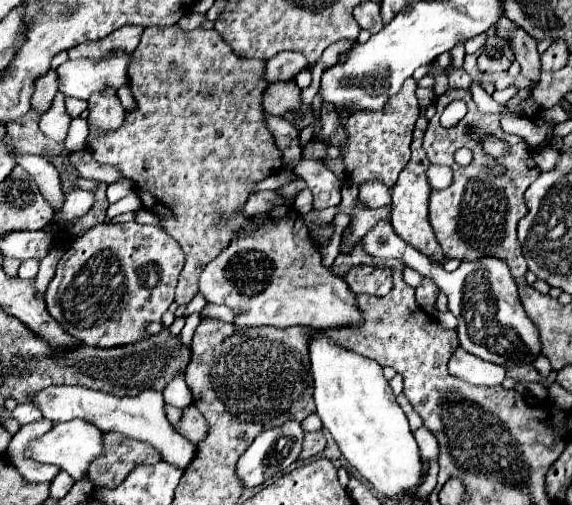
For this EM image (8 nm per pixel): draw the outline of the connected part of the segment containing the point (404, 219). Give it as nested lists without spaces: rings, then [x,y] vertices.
[[[420,117],[416,121],[416,127],[414,127],[414,139],[412,139],[412,157],[408,161],[408,165],[402,169],[396,185],[392,187],[392,227],[396,231],[398,237],[402,237],[406,243],[410,243],[412,247],[416,247],[418,251],[422,251],[424,255],[430,255],[438,261],[444,259],[442,255],[442,249],[436,241],[436,235],[430,227],[430,221],[428,221],[428,199],[430,199],[430,183],[426,179],[426,171],[430,167],[430,161],[422,149],[422,137],[424,137],[424,131],[426,131],[426,125],[428,125],[428,119],[426,117]]]

